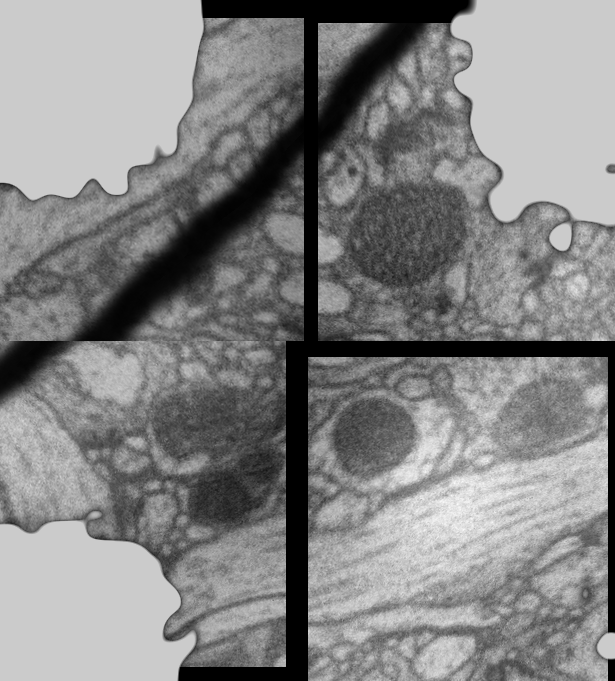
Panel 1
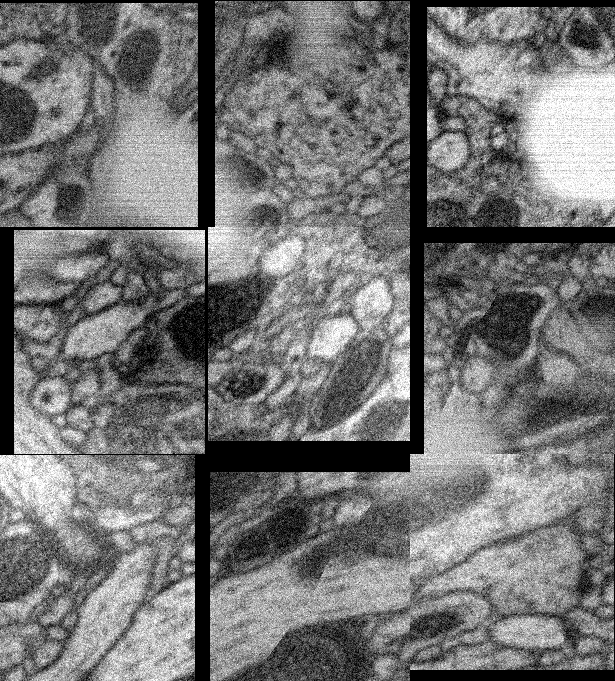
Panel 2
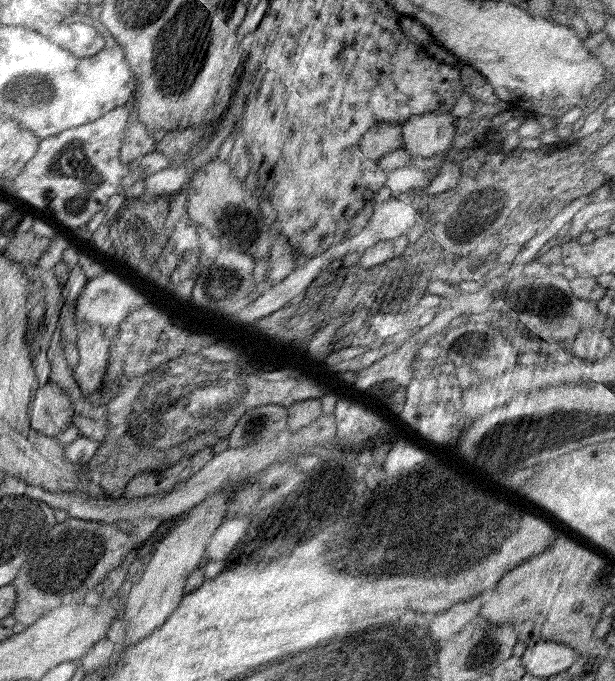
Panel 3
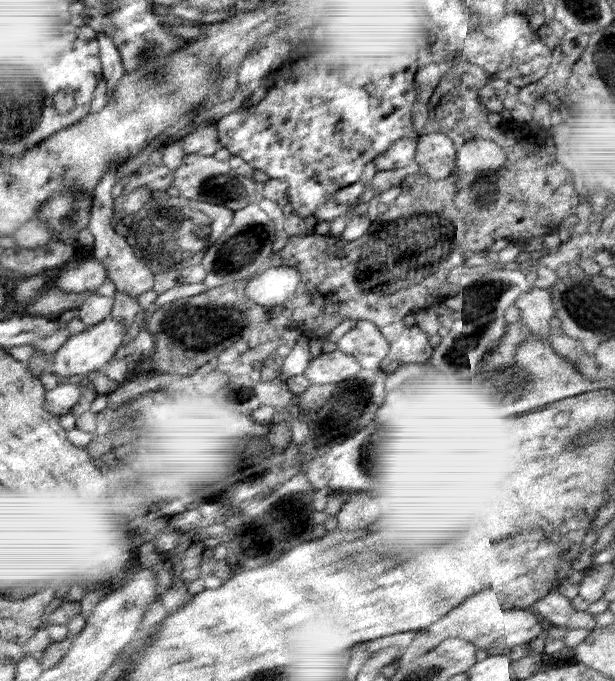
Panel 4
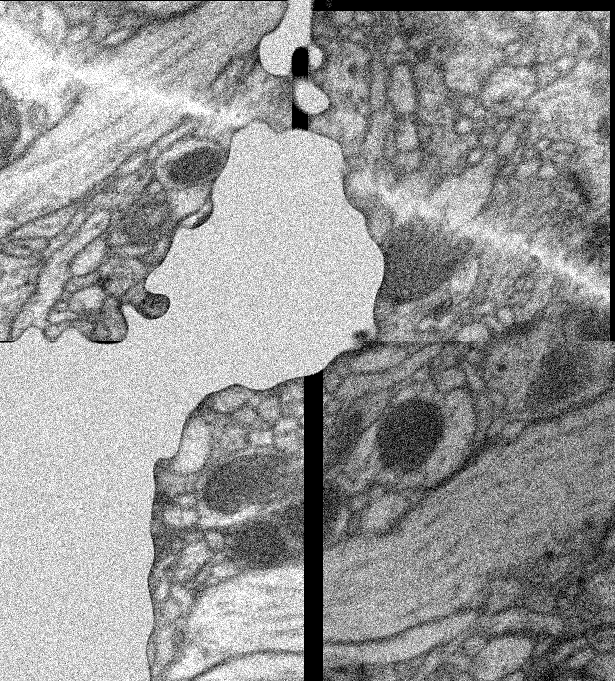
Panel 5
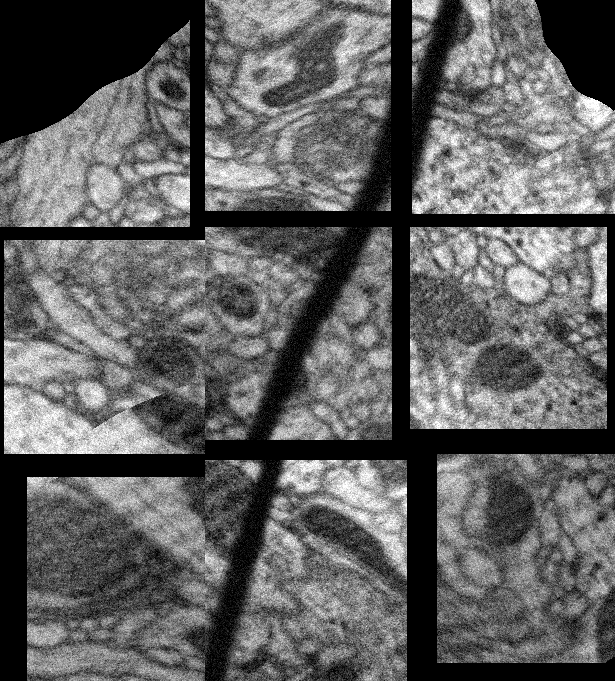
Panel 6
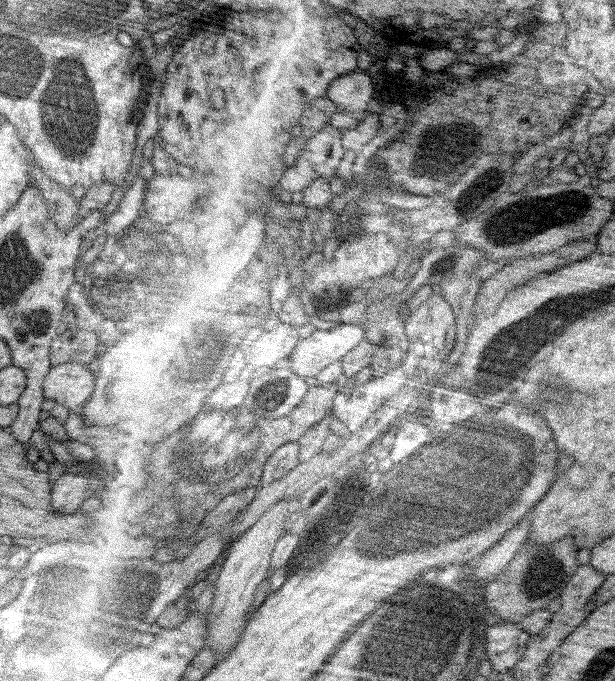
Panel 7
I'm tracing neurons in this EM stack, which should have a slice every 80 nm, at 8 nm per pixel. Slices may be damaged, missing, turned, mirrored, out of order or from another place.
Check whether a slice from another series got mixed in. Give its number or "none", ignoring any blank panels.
none

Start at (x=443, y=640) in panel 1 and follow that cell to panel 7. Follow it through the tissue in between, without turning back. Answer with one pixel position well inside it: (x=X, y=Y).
(x=613, y=554)

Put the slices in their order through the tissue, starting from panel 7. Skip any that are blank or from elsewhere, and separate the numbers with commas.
7, 3, 6, 2, 4, 5, 1

